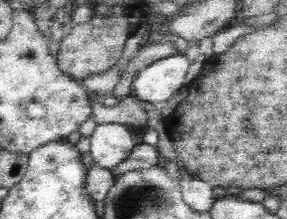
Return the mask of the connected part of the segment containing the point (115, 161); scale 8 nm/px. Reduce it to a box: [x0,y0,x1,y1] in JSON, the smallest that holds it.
[90,123,135,169]

